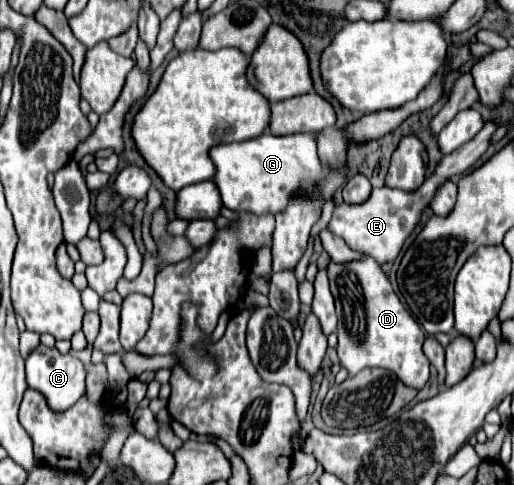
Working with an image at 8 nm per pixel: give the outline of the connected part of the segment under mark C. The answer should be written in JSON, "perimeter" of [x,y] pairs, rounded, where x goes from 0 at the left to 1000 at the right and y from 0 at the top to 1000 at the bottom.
{"perimeter":[[[76,711],[64,720],[49,740],[49,769],[56,798],[80,806],[107,847],[130,843],[130,835],[142,835],[165,810],[167,765],[161,748],[134,730],[115,728],[107,715]]]}

